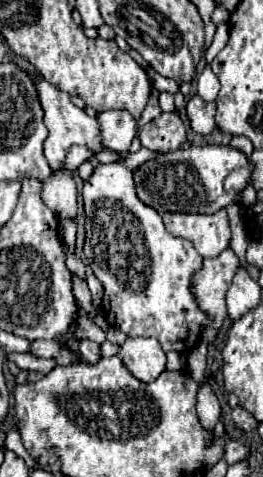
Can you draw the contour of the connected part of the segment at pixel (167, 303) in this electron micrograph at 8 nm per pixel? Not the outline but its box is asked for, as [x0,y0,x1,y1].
[83,164,207,352]

